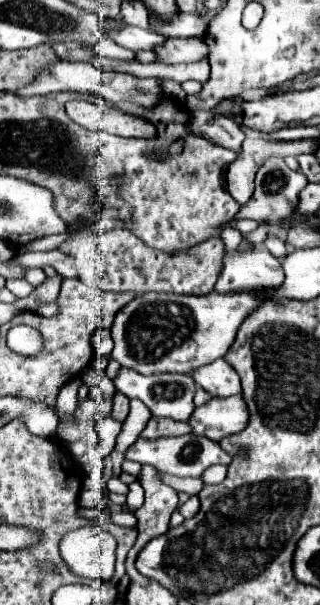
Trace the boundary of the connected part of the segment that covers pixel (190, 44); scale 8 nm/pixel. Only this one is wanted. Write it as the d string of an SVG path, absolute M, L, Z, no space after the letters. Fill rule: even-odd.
M188 37L188 39L166 39L164 45L154 49L162 63L190 63L208 57L208 47L204 37Z

